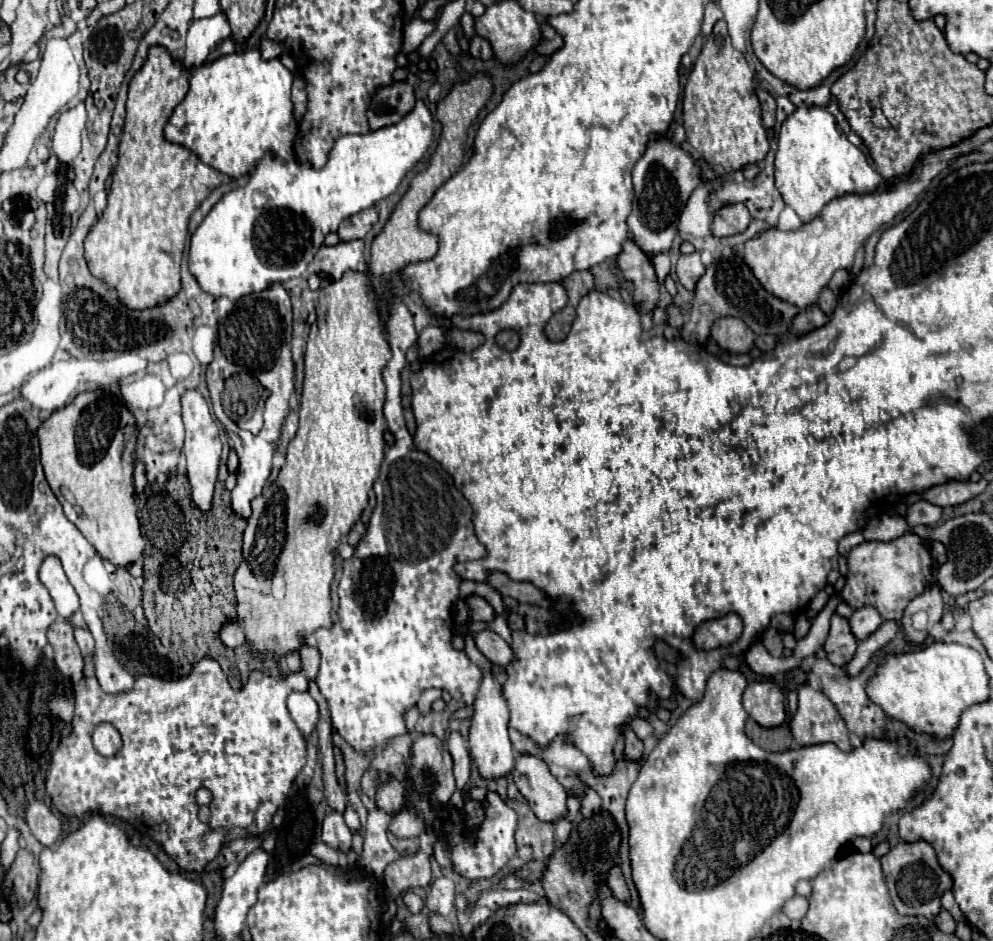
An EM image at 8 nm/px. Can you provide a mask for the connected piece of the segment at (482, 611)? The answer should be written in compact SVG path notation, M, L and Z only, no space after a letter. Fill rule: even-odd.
M469 596L467 600L467 606L469 606L469 616L473 616L473 622L477 622L477 620L483 620L483 622L489 622L489 620L493 620L493 608L491 608L491 604L487 604L487 600L485 598L481 598L481 596Z

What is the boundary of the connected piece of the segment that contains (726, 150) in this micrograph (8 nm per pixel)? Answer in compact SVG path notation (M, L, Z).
M719 20L713 26L713 32L707 38L707 42L687 78L687 84L683 90L683 126L687 132L687 142L709 164L719 164L725 170L741 170L745 164L763 160L765 152L769 152L767 134L761 124L761 106L755 96L755 72L749 68L743 52L733 48L731 38L727 34L725 20Z

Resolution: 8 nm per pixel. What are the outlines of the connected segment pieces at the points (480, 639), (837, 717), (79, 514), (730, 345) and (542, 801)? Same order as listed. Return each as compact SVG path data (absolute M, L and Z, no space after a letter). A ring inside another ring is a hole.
M483 630L483 632L477 632L473 636L477 648L497 666L505 666L513 660L513 650L505 644L505 640L501 636L497 636L495 632L491 630Z
M809 684L799 686L799 708L791 718L791 732L799 746L833 742L843 752L849 752L849 730L835 704Z
M109 390L81 392L71 404L47 418L39 426L37 436L41 442L45 478L61 502L67 520L73 522L109 562L129 566L139 560L145 548L137 520L137 494L133 484L133 454L139 430L125 402ZM61 486L73 494L73 500L63 498L59 492Z
M723 316L717 318L713 328L711 328L711 338L729 352L749 352L753 348L753 340L755 334L753 330L741 320L741 318L733 318L733 316Z
M517 756L513 782L539 820L557 824L567 816L567 790L551 776L543 760Z

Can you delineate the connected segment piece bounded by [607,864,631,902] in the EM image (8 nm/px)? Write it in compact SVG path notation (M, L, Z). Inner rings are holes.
M613 864L609 870L607 870L607 884L609 884L609 888L613 890L613 892L619 892L619 894L623 894L623 898L625 898L625 902L629 902L629 888L627 888L627 884L625 884L625 880L623 880L623 874L621 874L621 870L619 870L619 866L617 864Z

